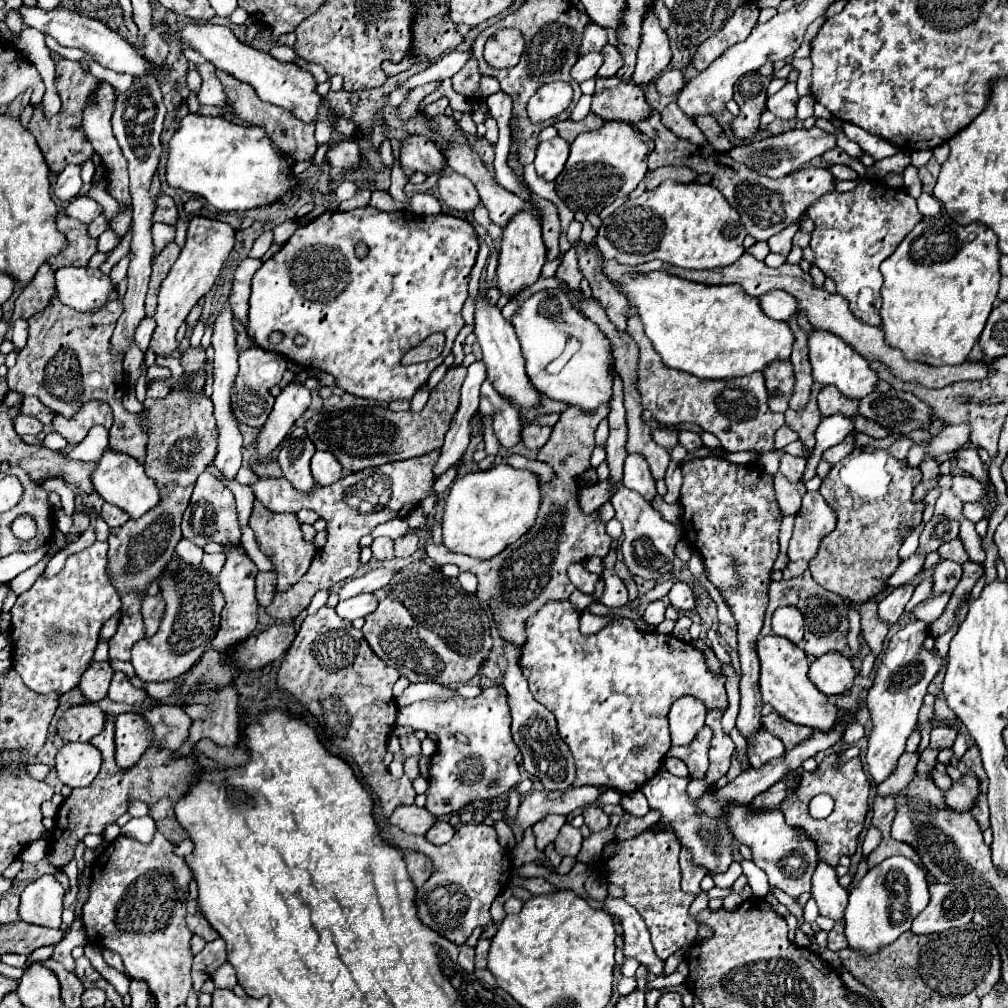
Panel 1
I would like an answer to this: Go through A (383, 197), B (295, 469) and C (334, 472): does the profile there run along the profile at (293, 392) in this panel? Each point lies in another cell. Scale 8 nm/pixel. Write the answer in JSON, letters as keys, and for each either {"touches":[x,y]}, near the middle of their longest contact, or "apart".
{"A":"apart","B":{"touches":[282,439]},"C":"apart"}

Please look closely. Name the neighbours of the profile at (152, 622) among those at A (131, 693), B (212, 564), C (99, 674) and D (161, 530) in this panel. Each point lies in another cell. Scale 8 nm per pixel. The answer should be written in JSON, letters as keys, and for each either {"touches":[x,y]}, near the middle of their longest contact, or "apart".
{"A":"apart","B":"apart","C":"apart","D":{"touches":[142,616]}}

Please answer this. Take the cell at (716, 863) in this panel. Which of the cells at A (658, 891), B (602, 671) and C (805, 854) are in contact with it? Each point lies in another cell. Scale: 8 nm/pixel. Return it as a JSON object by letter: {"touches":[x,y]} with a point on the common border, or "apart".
{"A":{"touches":[675,838]},"B":{"touches":[648,780]},"C":{"touches":[727,826]}}

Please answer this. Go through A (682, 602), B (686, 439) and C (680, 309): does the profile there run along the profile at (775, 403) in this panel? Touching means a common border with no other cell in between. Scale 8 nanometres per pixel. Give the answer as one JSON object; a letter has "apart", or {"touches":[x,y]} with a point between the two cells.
{"A":"apart","B":"apart","C":{"touches":[772,361]}}

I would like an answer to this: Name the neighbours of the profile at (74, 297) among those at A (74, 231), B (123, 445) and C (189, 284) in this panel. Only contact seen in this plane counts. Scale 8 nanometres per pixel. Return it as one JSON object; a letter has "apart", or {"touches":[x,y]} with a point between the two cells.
{"A":{"touches":[71,266]},"B":{"touches":[78,310]},"C":"apart"}

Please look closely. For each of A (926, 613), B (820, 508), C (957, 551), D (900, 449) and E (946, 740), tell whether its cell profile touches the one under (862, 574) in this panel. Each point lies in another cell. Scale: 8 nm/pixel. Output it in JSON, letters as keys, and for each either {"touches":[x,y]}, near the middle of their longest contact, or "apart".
{"A":"apart","B":{"touches":[835,522]},"C":"apart","D":{"touches":[897,458]},"E":"apart"}

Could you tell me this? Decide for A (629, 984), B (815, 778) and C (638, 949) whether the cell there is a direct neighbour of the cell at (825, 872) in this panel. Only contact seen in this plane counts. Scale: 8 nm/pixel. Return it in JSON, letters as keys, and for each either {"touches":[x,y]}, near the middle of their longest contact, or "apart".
{"A":"apart","B":{"touches":[826,863]},"C":"apart"}

